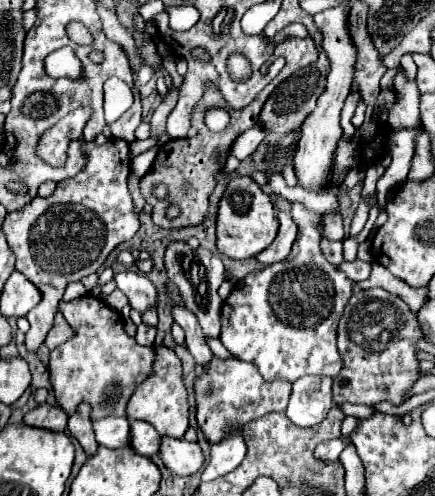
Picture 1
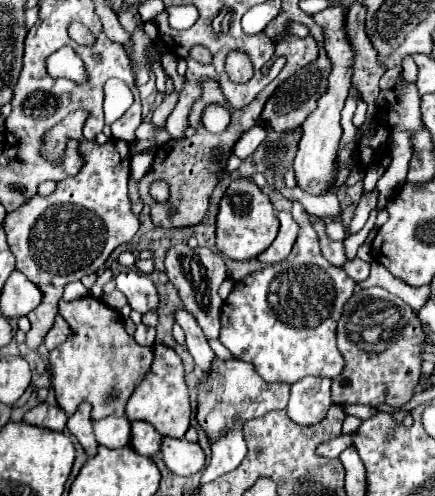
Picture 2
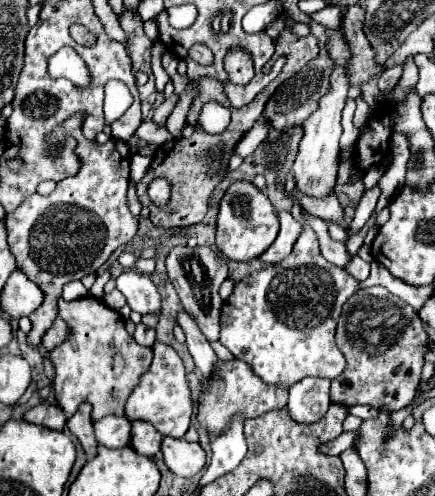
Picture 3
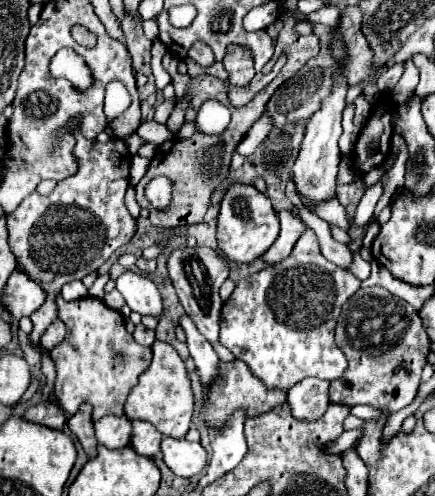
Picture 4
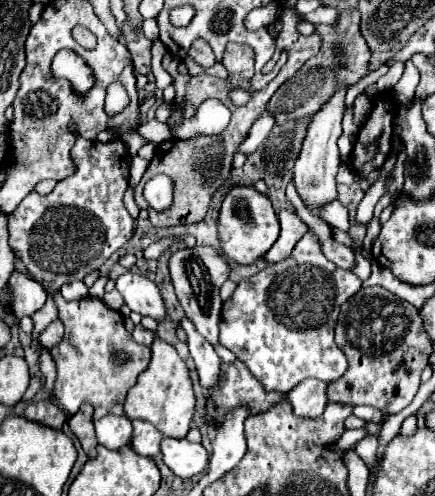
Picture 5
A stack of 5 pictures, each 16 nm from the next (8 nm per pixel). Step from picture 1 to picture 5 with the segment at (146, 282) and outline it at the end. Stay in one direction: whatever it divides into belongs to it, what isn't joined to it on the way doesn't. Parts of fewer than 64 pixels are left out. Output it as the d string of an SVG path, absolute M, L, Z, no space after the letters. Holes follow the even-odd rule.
M126 272L116 280L116 290L122 294L130 310L154 318L158 324L166 318L166 306L158 286L144 274Z

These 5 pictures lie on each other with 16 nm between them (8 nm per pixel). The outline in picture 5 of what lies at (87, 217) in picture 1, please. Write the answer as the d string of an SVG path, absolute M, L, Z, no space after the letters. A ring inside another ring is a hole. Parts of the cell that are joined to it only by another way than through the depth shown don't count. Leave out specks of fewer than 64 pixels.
M78 138L72 148L76 172L60 180L46 196L30 192L8 216L10 246L44 288L60 290L66 282L82 280L130 240L134 218L122 202L128 188L130 160L132 156L118 138L106 144ZM28 232L32 244L28 244ZM49 296L44 306L32 315L34 322L32 339L38 340L41 332L56 319L58 319L58 310L54 301Z

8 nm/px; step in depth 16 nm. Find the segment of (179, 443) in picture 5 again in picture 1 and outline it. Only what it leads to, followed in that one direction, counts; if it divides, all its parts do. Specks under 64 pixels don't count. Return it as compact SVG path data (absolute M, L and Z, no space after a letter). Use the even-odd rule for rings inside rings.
M162 438L160 456L164 466L178 476L192 476L204 466L202 448L196 442L188 442L184 438Z

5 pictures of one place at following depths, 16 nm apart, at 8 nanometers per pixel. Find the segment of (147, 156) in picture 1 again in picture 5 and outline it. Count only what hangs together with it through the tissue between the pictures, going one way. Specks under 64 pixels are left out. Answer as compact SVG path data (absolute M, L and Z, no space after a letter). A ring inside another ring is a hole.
M136 156L132 158L132 164L130 164L130 188L136 188L136 186L138 186L138 182L140 182L142 174L144 174L146 166L148 166L146 160L136 158Z

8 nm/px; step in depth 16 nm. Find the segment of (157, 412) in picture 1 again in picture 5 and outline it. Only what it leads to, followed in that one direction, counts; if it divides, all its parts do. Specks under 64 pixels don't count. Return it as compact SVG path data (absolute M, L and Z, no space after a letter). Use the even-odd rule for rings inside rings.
M142 318L142 326L148 328L150 332L154 332L154 342L150 346L152 358L150 358L150 366L138 376L136 386L132 386L128 390L128 396L124 402L124 412L130 420L146 420L146 422L154 424L168 438L184 438L190 430L190 422L196 412L196 396L194 396L188 366L178 356L174 346L170 346L158 338L158 334L156 334L158 324L152 318Z

